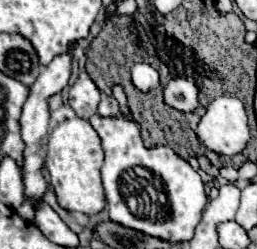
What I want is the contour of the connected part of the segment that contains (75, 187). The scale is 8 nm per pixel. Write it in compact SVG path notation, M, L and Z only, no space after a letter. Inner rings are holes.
M82 118L64 120L50 132L44 166L48 170L50 186L54 188L60 208L68 212L82 212L88 216L98 214L106 208L106 194L100 180L102 162L104 150L100 144L100 136L96 134L88 120Z

